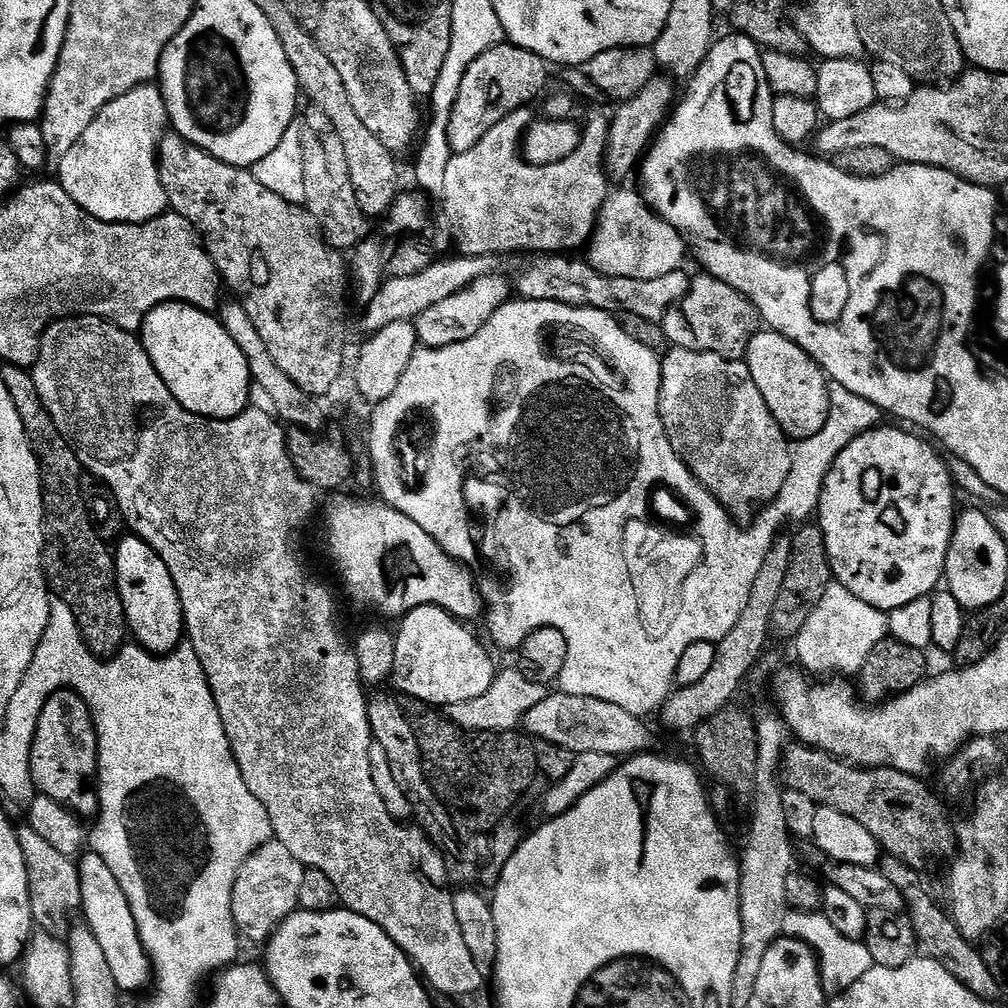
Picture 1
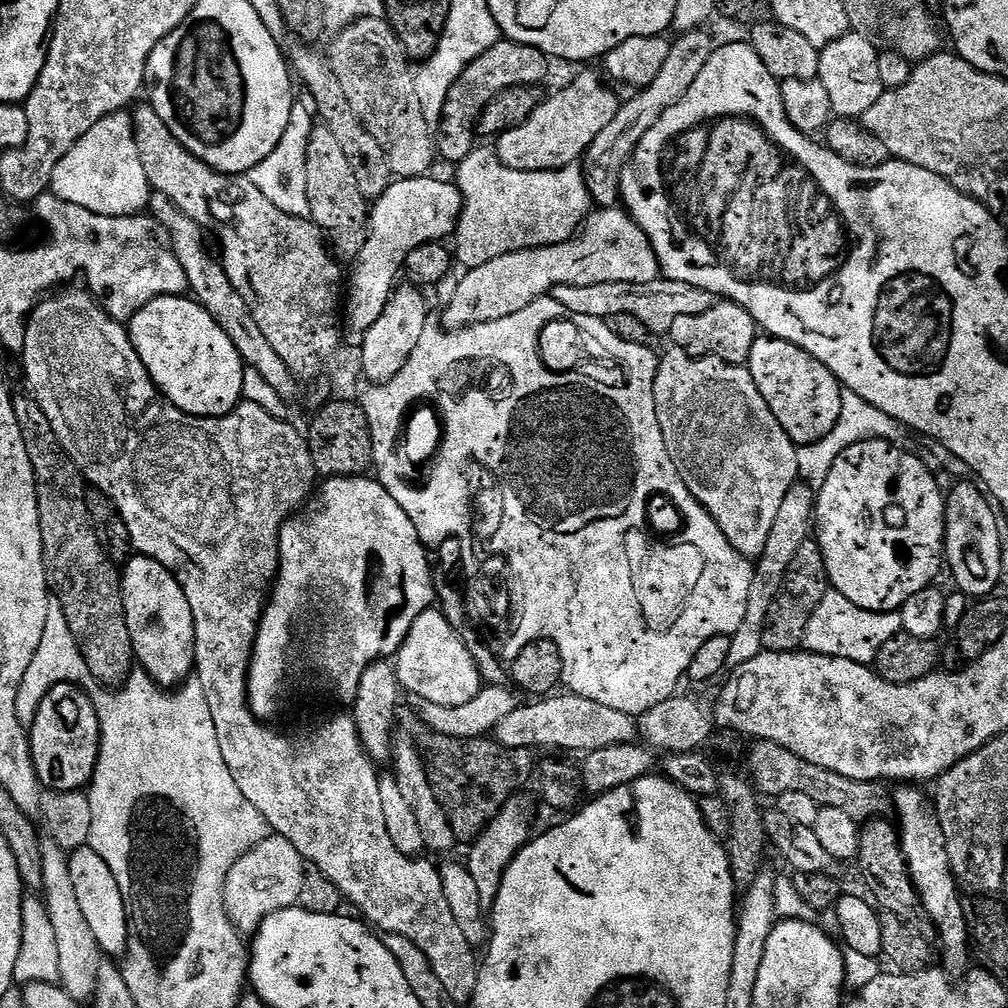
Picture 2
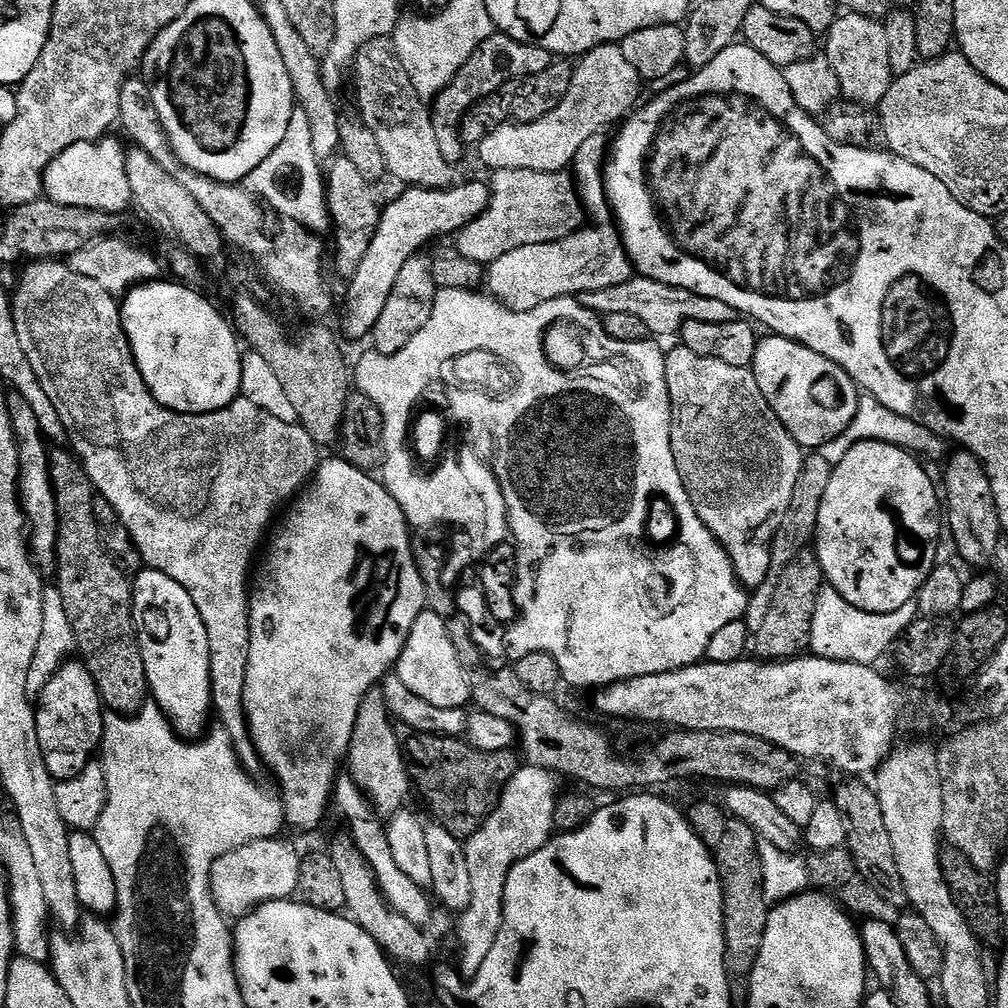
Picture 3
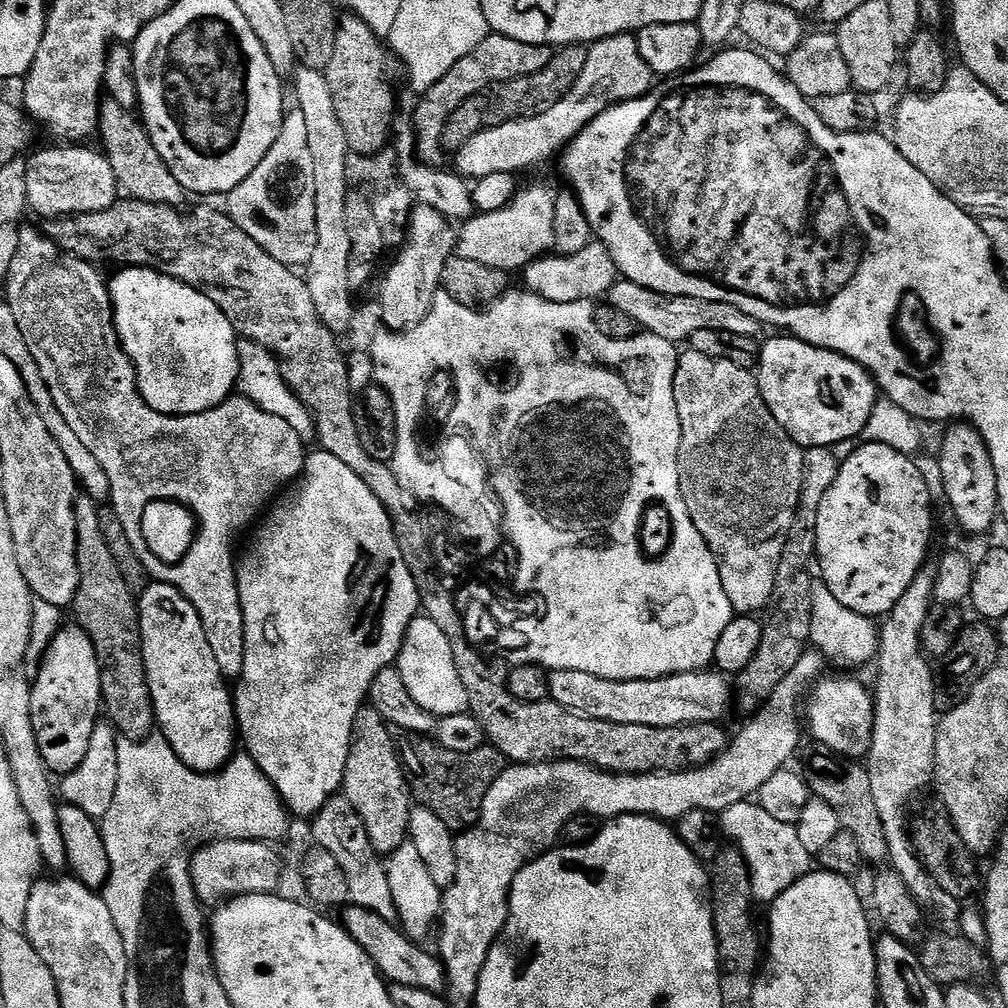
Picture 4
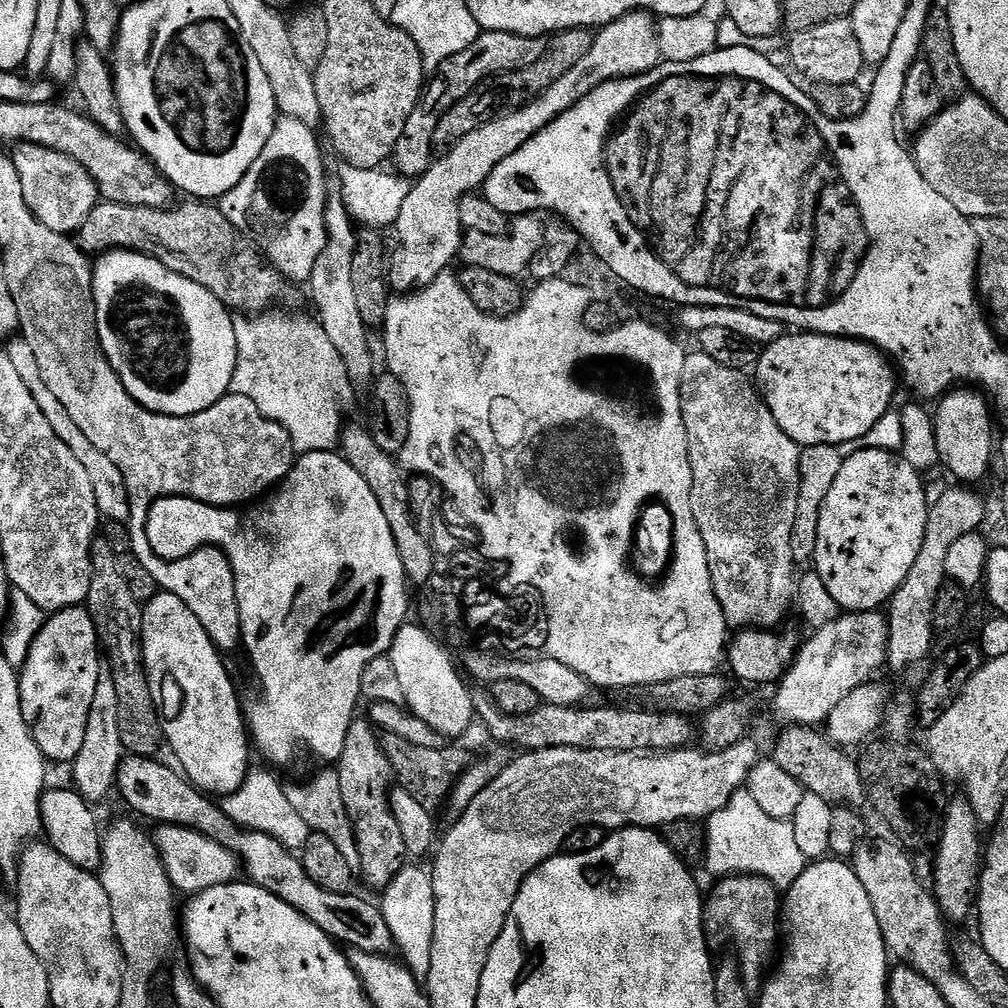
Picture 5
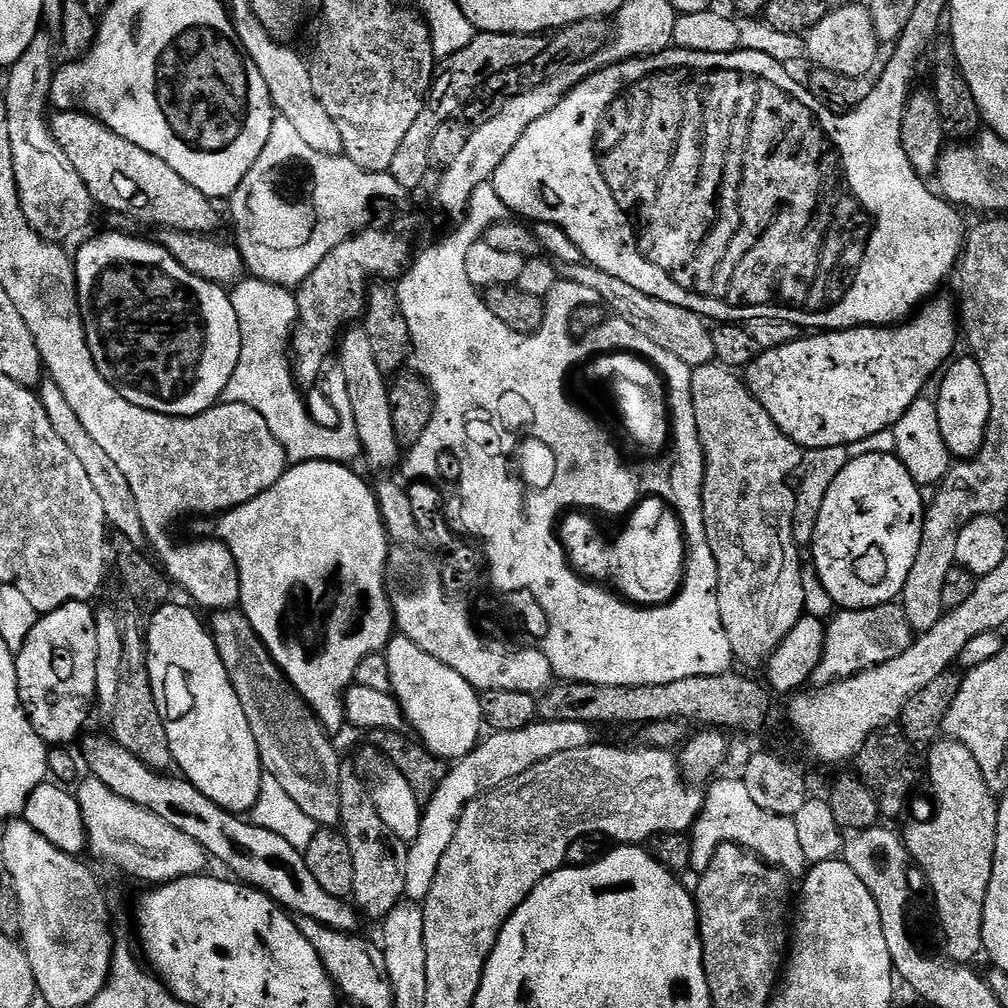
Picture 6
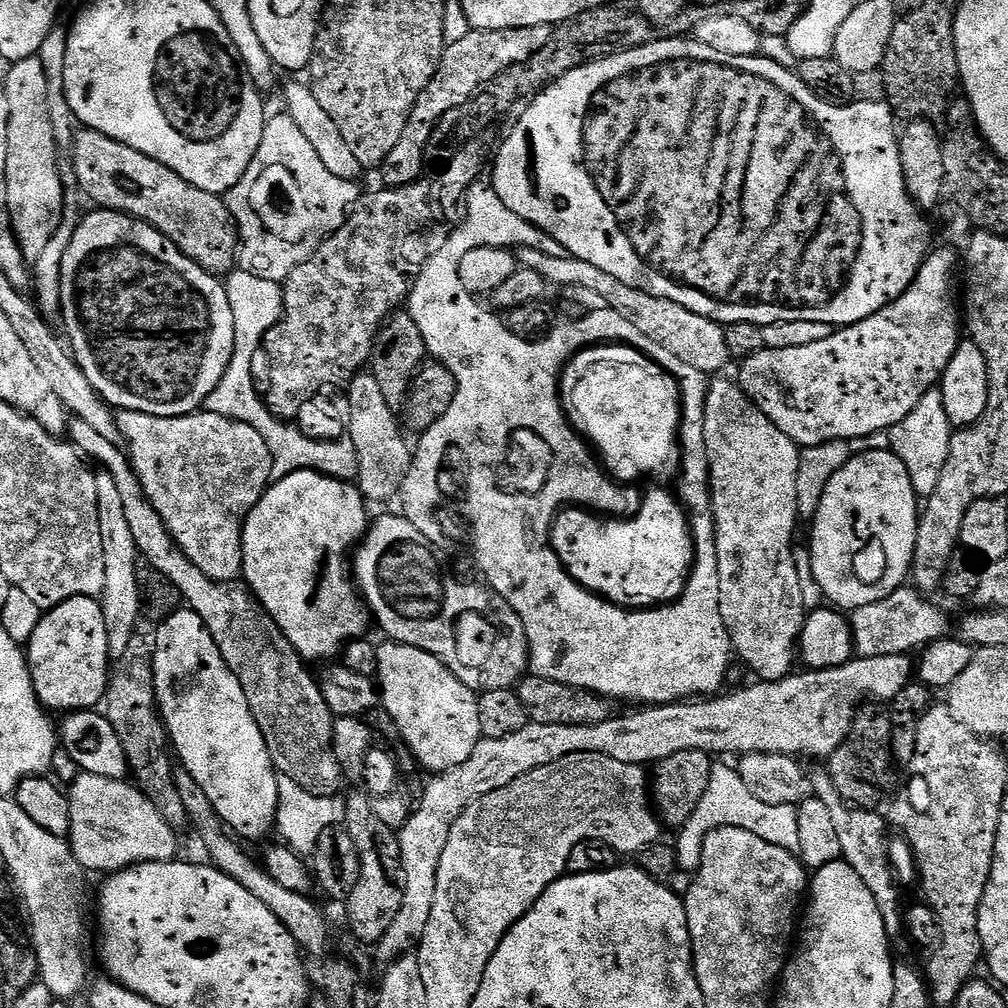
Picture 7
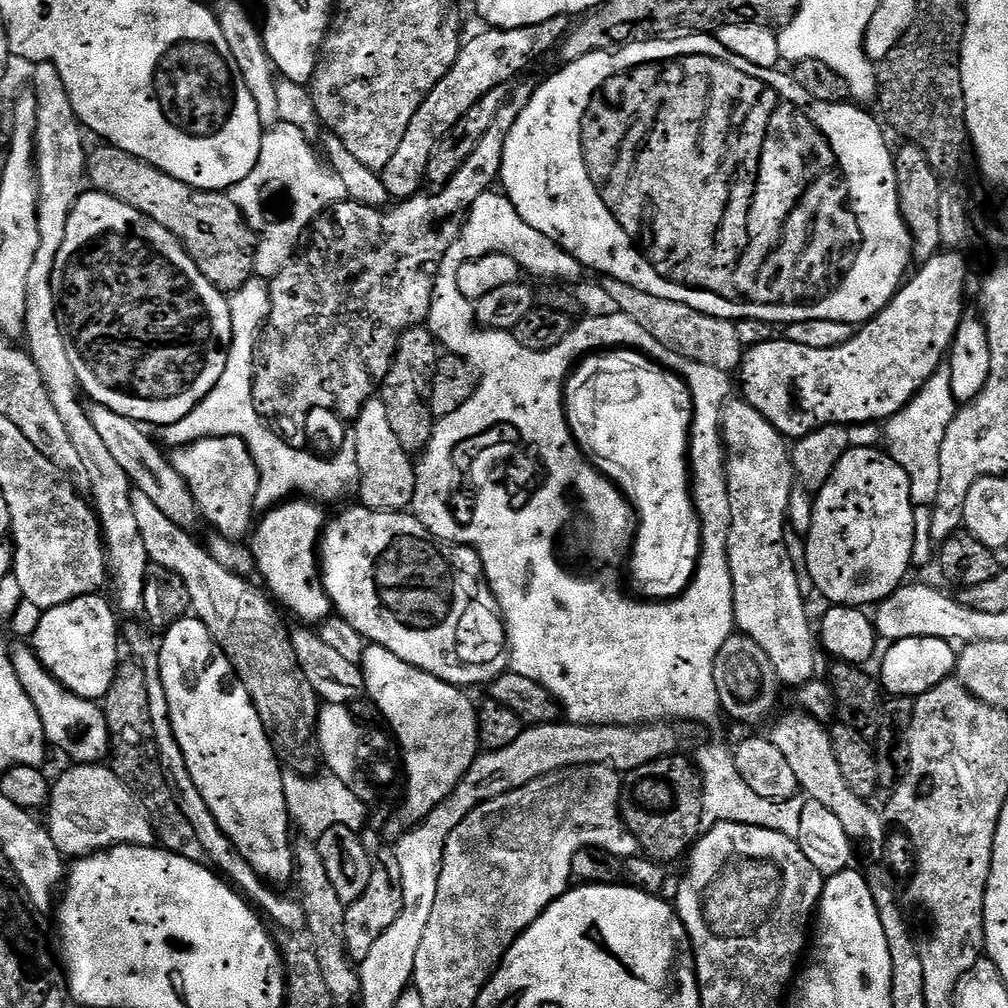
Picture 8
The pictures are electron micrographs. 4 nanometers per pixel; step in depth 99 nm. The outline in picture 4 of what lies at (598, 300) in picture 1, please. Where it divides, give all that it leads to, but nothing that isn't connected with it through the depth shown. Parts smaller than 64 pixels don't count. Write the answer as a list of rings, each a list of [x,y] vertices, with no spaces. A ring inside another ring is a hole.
[[[623,278],[617,279],[616,285],[608,291],[606,303],[634,318],[640,330],[658,338],[666,338],[675,345],[679,345],[680,340],[687,341],[698,330],[722,330],[730,334],[755,337],[759,337],[762,331],[760,321],[750,318],[750,314],[742,314],[738,306],[730,306],[726,302],[658,294],[654,290],[646,290],[646,286],[638,286]]]

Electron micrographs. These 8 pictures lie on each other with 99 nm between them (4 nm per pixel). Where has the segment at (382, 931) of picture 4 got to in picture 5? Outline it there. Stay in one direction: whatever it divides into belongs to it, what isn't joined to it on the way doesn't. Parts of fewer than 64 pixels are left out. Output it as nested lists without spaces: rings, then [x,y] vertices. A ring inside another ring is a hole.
[[[128,754],[118,766],[115,791],[118,796],[120,792],[121,798],[137,812],[137,817],[145,816],[148,820],[157,820],[155,823],[160,826],[177,824],[180,828],[192,828],[218,842],[218,846],[234,853],[242,865],[243,875],[245,872],[248,875],[245,877],[251,883],[293,906],[337,943],[360,952],[380,955],[393,949],[390,928],[386,925],[379,905],[356,896],[357,893],[354,892],[340,895],[322,890],[310,878],[310,874],[306,874],[304,861],[295,851],[283,848],[274,838],[270,838],[270,834],[241,828],[224,813],[219,803],[201,792],[175,767],[167,768],[158,761],[156,758]]]

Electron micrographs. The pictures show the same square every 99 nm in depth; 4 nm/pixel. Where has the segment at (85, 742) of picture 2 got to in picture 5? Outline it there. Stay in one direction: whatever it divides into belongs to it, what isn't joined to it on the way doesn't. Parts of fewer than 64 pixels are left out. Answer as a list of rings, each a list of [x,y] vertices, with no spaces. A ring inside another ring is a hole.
[[[77,606],[74,608],[64,608],[60,612],[53,612],[45,619],[37,637],[34,638],[33,644],[29,648],[29,656],[26,658],[23,667],[19,669],[18,679],[20,682],[20,705],[24,711],[24,717],[28,723],[28,728],[32,731],[34,742],[38,750],[42,750],[45,761],[52,762],[57,760],[58,763],[67,765],[75,760],[78,750],[82,750],[82,741],[86,738],[86,718],[90,718],[90,701],[94,698],[94,690],[98,687],[98,674],[102,671],[102,645],[99,636],[96,634],[96,621],[92,618],[92,613],[87,607]]]

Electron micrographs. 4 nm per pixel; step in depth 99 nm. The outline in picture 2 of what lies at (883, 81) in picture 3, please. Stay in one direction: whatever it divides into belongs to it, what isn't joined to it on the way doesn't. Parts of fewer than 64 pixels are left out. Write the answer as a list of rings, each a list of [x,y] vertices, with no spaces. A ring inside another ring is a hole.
[[[849,31],[847,36],[830,42],[830,46],[820,49],[820,73],[818,79],[826,90],[831,115],[836,118],[862,118],[874,102],[885,92],[879,80],[879,55],[876,45],[864,36]]]

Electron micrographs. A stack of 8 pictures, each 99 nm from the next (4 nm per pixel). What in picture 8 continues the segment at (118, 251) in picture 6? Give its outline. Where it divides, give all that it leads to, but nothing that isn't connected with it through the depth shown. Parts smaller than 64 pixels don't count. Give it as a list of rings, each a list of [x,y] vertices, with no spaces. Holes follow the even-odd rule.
[[[88,190],[80,195],[70,214],[70,222],[66,222],[66,238],[62,242],[62,250],[58,250],[58,262],[54,262],[52,285],[56,304],[60,307],[60,329],[66,338],[70,366],[74,366],[74,374],[83,395],[92,404],[108,407],[116,414],[135,420],[141,426],[149,426],[148,424],[167,426],[177,424],[182,418],[186,418],[186,414],[193,412],[206,398],[206,394],[214,390],[218,378],[222,378],[222,370],[226,370],[228,351],[232,345],[229,297],[204,277],[188,251],[178,242],[178,238],[174,238],[174,234],[170,234],[170,230],[166,230],[166,226],[158,226],[158,222],[134,210],[134,206],[126,206],[126,202],[95,190]]]

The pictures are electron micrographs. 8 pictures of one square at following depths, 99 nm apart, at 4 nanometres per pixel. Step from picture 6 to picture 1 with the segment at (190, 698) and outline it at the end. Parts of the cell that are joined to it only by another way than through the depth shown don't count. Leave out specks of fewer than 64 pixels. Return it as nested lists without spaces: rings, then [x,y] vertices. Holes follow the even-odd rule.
[[[135,534],[126,536],[115,545],[117,548],[114,548],[114,563],[116,566],[116,593],[120,595],[120,601],[124,607],[124,622],[127,631],[130,633],[131,639],[132,636],[136,639],[133,641],[139,647],[145,648],[150,653],[167,654],[173,652],[174,649],[181,647],[185,630],[182,602],[178,598],[178,590],[174,586],[170,570],[166,566],[166,562],[162,562],[162,558],[145,540],[141,540]]]

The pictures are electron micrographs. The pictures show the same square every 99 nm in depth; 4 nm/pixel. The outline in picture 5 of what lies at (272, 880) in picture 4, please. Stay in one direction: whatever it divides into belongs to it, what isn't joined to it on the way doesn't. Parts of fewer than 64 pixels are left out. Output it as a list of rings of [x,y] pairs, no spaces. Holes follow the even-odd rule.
[[[166,824],[155,829],[156,848],[164,863],[170,882],[177,893],[195,894],[205,892],[219,884],[231,884],[238,876],[238,861],[230,850],[218,846],[210,838],[192,828],[180,828],[177,824]],[[237,872],[237,876],[236,876]]]

